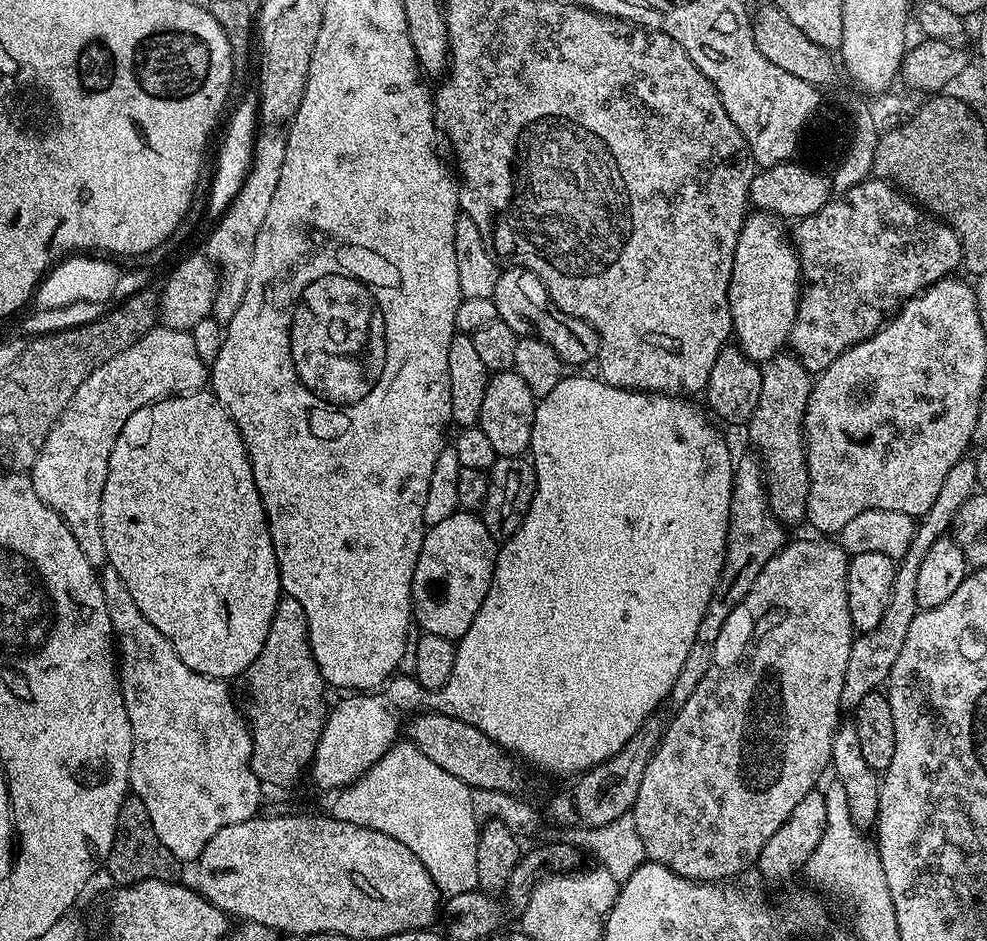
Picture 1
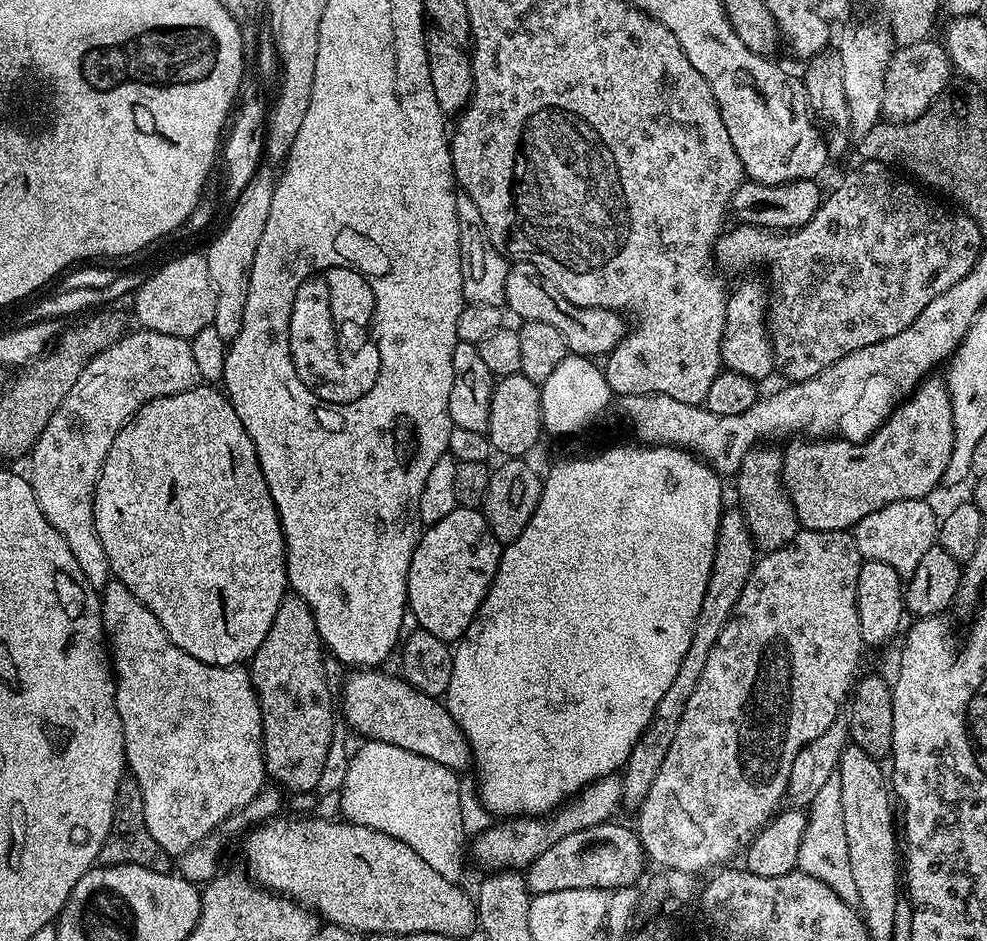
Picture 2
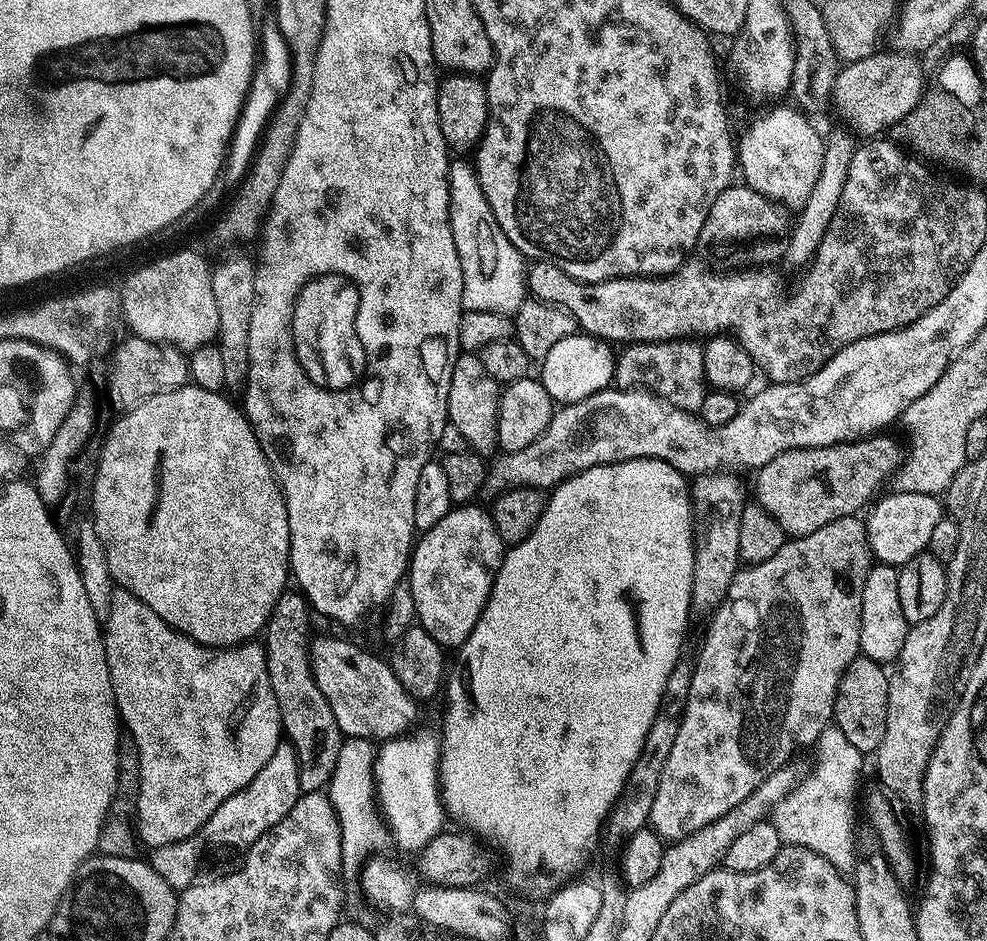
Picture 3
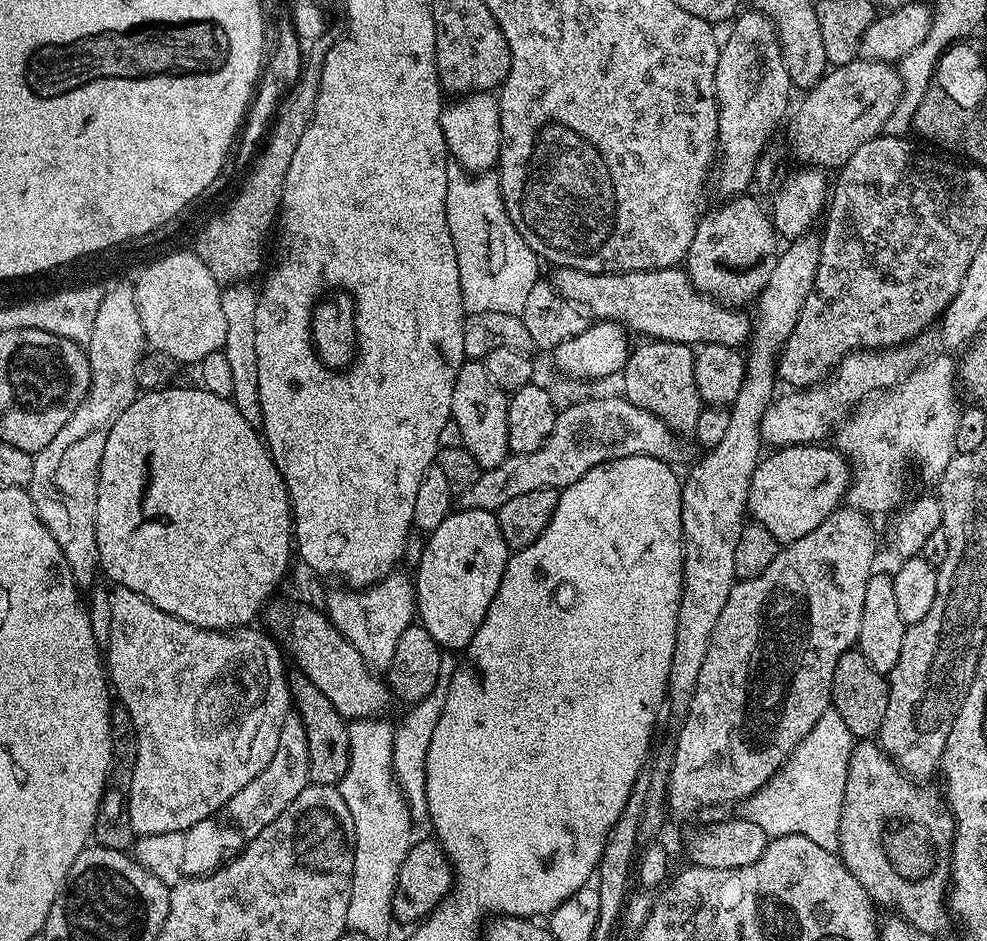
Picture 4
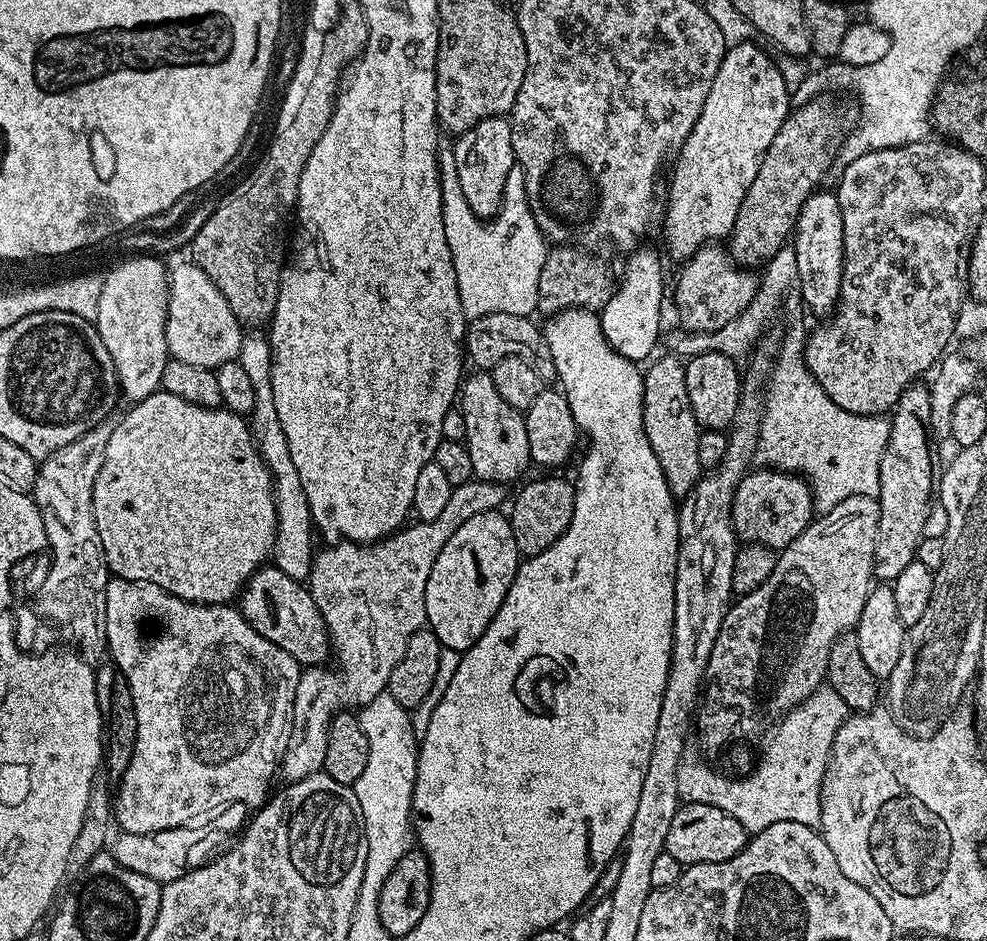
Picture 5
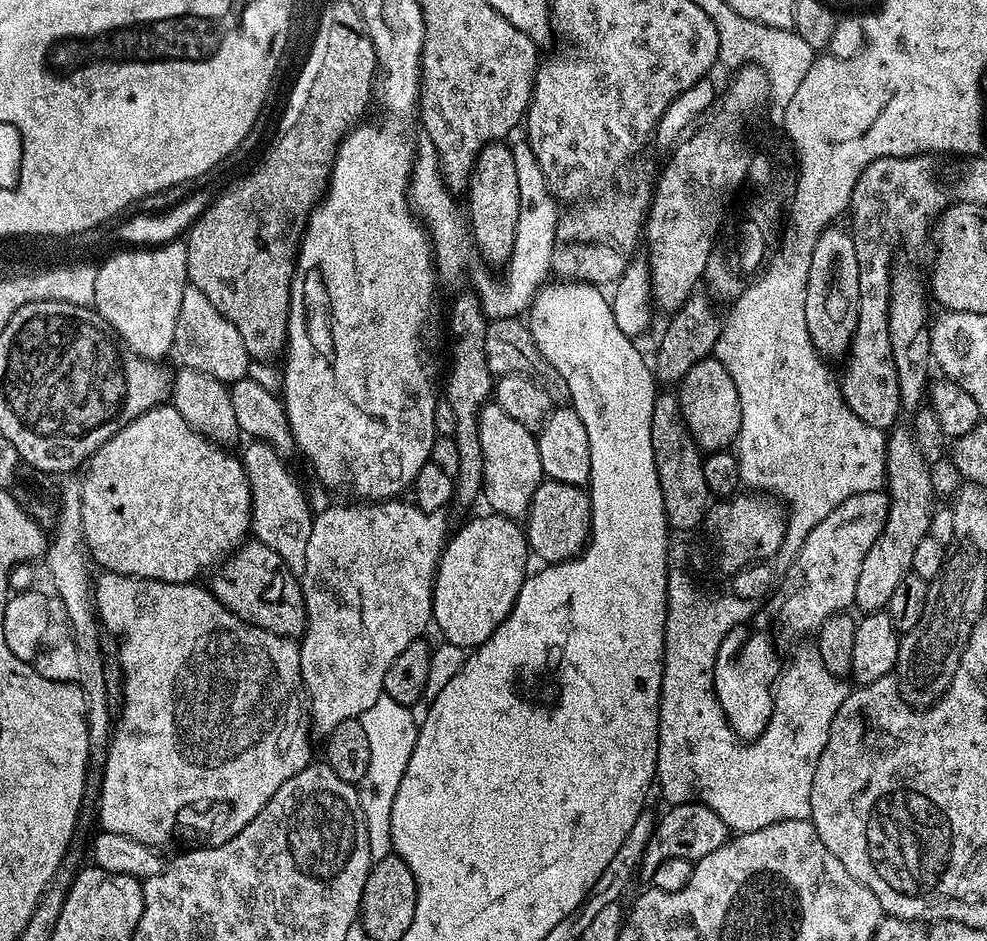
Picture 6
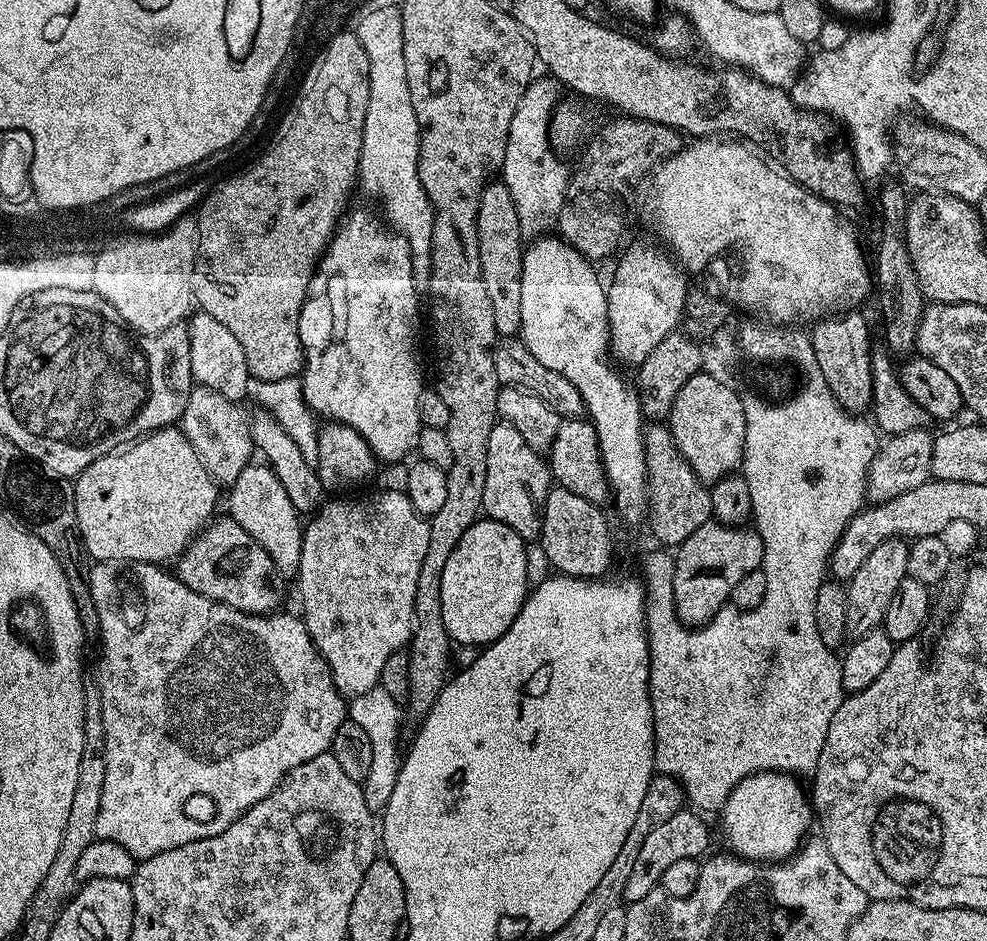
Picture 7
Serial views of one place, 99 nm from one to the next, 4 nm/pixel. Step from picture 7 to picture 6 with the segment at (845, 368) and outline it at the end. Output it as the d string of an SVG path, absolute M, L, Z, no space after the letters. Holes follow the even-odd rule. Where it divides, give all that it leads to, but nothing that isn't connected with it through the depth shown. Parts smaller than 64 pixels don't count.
M829 226L820 233L818 242L814 242L814 254L810 258L810 274L806 282L806 330L810 330L810 342L814 342L821 357L847 357L848 348L852 345L852 335L858 326L860 309L860 287L858 286L858 258L854 254L854 242L847 227Z

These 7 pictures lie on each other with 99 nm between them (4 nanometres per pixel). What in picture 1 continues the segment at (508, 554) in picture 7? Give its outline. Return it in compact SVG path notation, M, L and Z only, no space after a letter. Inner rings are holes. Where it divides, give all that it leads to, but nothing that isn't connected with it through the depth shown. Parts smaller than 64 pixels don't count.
M458 510L442 522L431 525L424 533L422 550L414 566L412 579L412 615L415 623L430 634L459 642L470 630L496 565L498 541L486 530L476 512Z

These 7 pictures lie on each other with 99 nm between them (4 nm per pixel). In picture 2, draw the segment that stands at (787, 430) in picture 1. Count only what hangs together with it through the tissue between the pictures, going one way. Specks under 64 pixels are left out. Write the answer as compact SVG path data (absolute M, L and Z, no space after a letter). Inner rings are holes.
M757 446L748 451L734 480L736 492L740 495L738 507L743 512L752 540L761 553L773 552L786 546L802 531L792 499L784 489L783 471L784 457L779 447Z

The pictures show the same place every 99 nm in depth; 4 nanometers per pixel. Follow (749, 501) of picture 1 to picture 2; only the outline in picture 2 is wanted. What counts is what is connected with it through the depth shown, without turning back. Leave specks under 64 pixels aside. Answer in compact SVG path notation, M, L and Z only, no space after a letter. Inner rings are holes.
M736 506L725 507L720 513L710 582L706 582L706 594L702 594L702 610L698 610L698 618L694 622L690 650L686 650L686 658L682 658L682 666L678 666L674 682L670 682L666 694L662 694L646 730L638 738L634 750L630 750L630 758L624 763L622 798L625 809L638 810L646 794L650 794L650 786L654 786L654 778L658 778L658 770L662 770L666 750L670 750L670 742L674 742L678 722L682 722L682 710L686 710L686 702L690 702L690 694L694 694L694 686L698 686L698 678L702 678L702 670L706 670L706 658L710 658L710 650L714 642L718 642L718 634L722 634L726 622L732 617L734 606L750 578L757 559L758 549L746 526L743 512Z

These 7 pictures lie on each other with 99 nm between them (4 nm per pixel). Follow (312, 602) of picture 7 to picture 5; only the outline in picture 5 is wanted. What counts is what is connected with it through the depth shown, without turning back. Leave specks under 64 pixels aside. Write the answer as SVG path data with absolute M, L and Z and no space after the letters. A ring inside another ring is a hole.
M473 478L453 487L450 502L446 502L438 518L401 526L374 544L332 542L329 548L321 552L319 549L313 555L312 573L308 575L306 587L326 622L336 669L327 672L324 666L308 666L300 673L294 690L292 724L288 727L288 749L278 769L288 784L323 769L328 727L335 713L359 709L386 691L390 674L398 666L406 642L410 642L410 634L425 627L426 578L430 578L438 550L450 542L450 534L466 518L497 511L504 492L503 484Z

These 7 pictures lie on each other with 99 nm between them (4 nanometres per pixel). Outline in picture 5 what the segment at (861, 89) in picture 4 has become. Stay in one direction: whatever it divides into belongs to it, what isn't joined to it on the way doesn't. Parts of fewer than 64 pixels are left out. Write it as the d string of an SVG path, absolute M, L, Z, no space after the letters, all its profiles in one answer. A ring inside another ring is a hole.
M824 94L789 111L782 122L782 130L774 134L774 142L770 142L770 150L766 150L762 158L762 166L758 166L758 175L754 182L750 182L750 190L746 190L746 198L742 198L742 206L738 206L738 218L734 218L732 234L727 237L727 250L737 265L749 270L759 269L767 265L768 261L774 258L774 254L781 252L789 243L806 198L810 198L812 193L823 185L820 183L824 180L824 174L831 166L832 159L837 159L840 147L852 131L857 116L857 105L844 94Z

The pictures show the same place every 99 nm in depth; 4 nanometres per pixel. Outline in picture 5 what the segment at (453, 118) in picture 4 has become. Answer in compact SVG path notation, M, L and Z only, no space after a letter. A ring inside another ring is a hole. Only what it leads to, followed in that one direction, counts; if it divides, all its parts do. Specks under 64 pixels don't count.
M491 116L474 126L470 130L459 133L455 137L456 144L451 145L454 162L458 170L458 186L462 186L462 194L474 210L474 214L482 220L490 220L500 210L504 200L506 178L517 167L512 141L512 121L503 116Z

